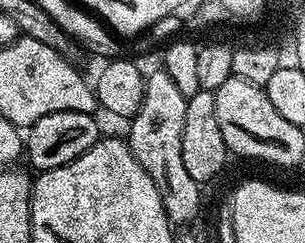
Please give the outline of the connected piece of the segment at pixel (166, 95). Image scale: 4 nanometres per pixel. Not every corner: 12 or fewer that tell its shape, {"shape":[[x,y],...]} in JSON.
{"shape":[[163,68],[146,75],[129,148],[170,223],[199,212],[184,169],[188,97]]}

